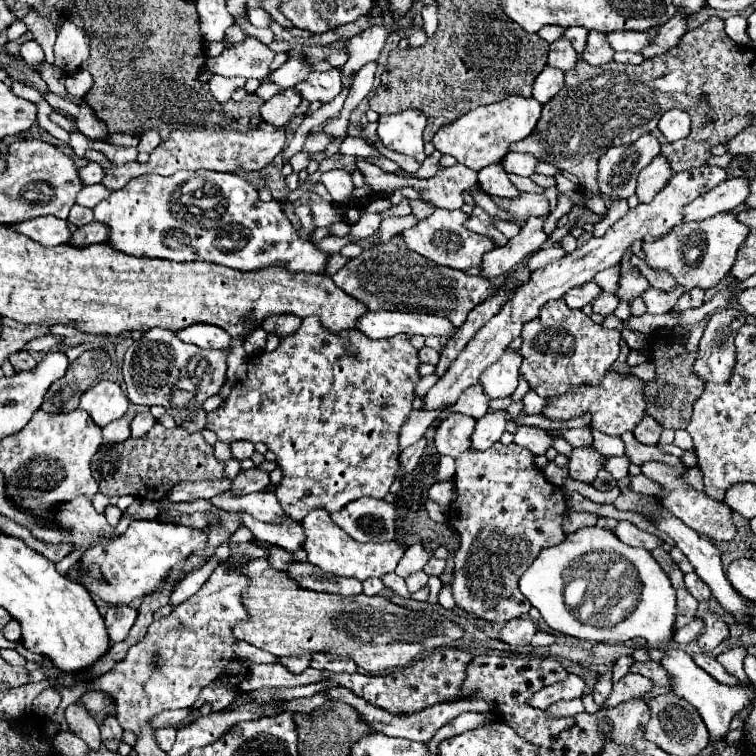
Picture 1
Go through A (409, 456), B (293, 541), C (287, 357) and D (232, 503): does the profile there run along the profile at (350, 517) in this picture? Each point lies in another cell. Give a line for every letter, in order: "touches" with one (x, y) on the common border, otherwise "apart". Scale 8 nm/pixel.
A: apart
B: apart
C: touches (356, 500)
D: apart

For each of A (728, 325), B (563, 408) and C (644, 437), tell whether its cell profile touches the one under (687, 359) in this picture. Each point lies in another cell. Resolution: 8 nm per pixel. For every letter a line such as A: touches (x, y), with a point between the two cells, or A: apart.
A: touches (694, 372)
B: touches (644, 398)
C: touches (655, 419)

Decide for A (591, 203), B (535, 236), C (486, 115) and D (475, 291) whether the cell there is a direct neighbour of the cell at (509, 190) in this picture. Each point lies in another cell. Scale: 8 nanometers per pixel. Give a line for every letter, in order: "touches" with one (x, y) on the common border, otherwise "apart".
A: apart
B: apart
C: touches (488, 166)
D: apart

